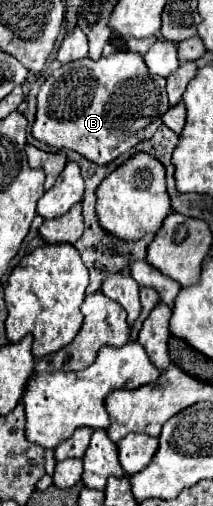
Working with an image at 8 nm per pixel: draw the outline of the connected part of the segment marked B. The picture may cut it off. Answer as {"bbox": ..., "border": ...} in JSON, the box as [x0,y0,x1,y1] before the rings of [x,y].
{"bbox":[32,52,170,164],"border":[[[114,52],[100,60],[82,58],[54,70],[42,84],[38,94],[38,112],[32,136],[50,148],[70,148],[96,164],[110,164],[142,140],[150,140],[162,126],[162,116],[170,108],[166,96],[166,80],[152,76],[138,52]]]}

